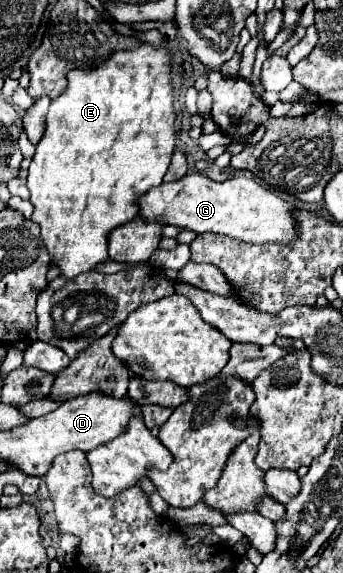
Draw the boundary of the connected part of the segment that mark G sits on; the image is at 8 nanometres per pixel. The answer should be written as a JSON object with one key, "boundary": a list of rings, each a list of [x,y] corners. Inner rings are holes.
{"boundary":[[[187,174],[177,182],[163,182],[141,196],[141,216],[149,222],[163,222],[193,230],[197,234],[217,232],[251,244],[291,244],[297,238],[297,208],[277,194],[261,188],[251,178],[213,182],[203,174]]]}

